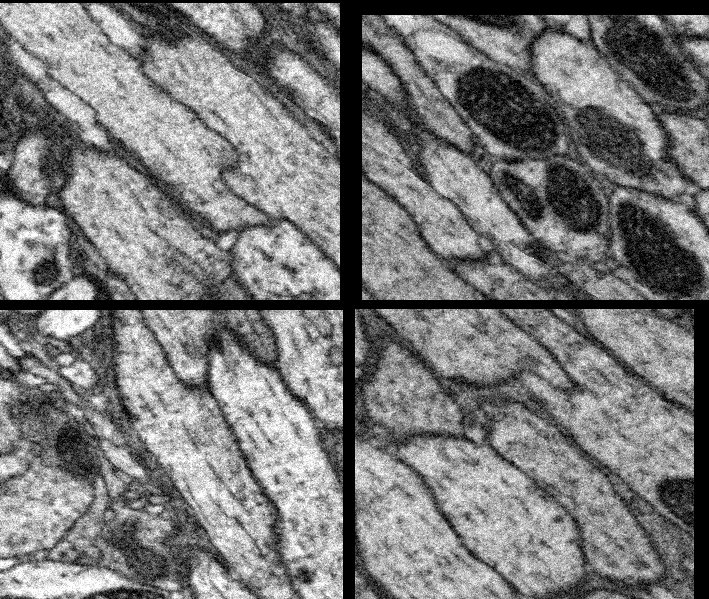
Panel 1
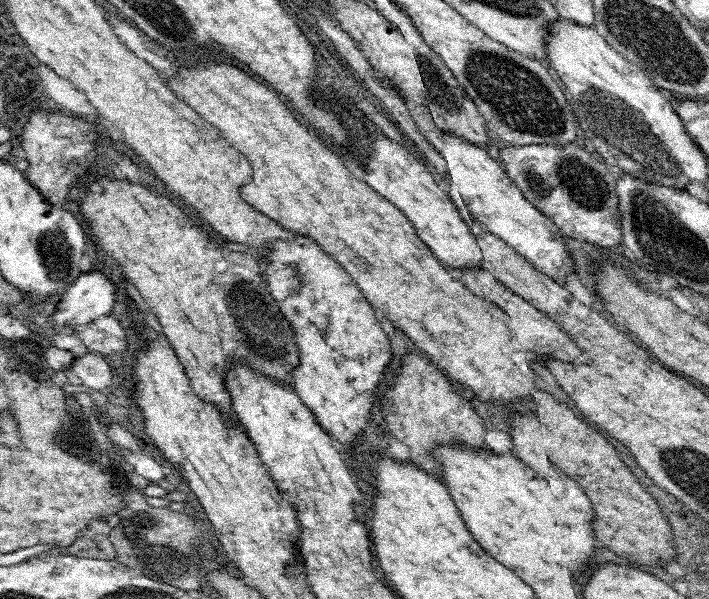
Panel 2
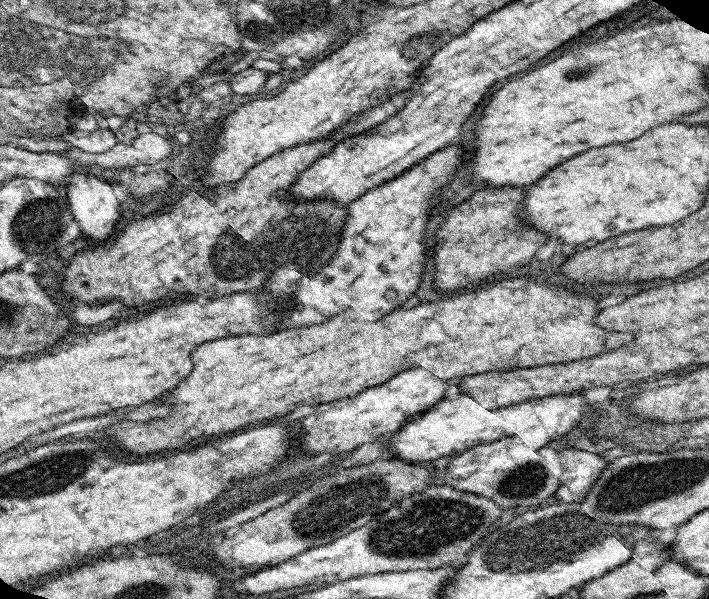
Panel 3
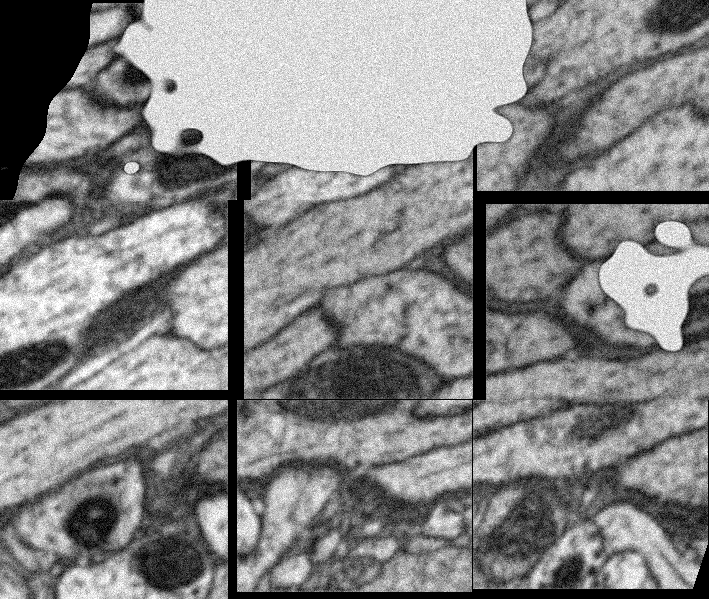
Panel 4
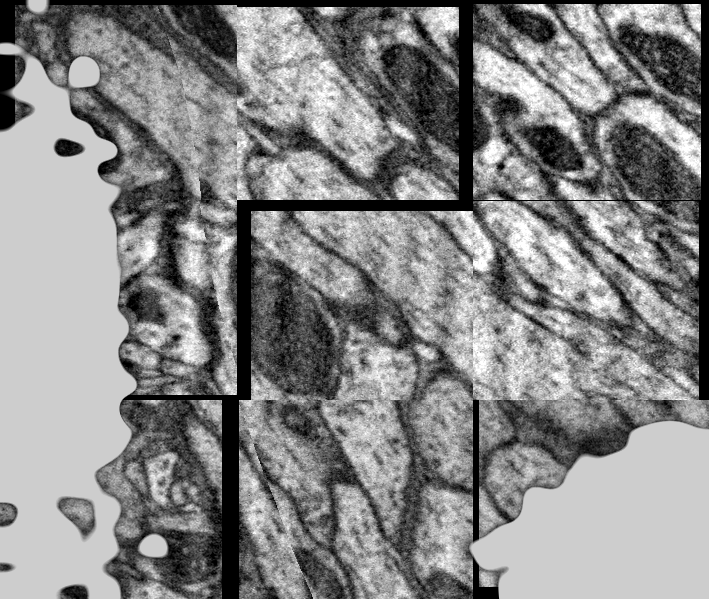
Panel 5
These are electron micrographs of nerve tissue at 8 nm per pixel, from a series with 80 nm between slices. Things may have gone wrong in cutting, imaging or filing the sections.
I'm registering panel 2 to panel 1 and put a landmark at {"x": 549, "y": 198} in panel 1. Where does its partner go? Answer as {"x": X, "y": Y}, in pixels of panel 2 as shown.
{"x": 548, "y": 176}

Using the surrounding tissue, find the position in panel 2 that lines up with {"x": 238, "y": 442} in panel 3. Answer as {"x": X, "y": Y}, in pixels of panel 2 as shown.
{"x": 331, "y": 135}

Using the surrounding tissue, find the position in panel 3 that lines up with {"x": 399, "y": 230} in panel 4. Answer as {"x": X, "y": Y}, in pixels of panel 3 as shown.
{"x": 438, "y": 329}

